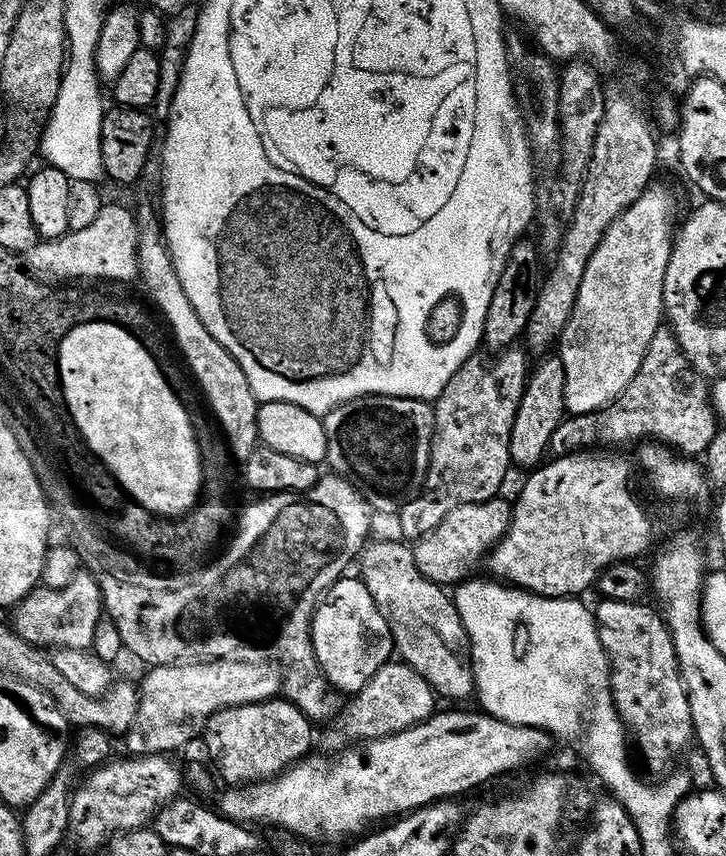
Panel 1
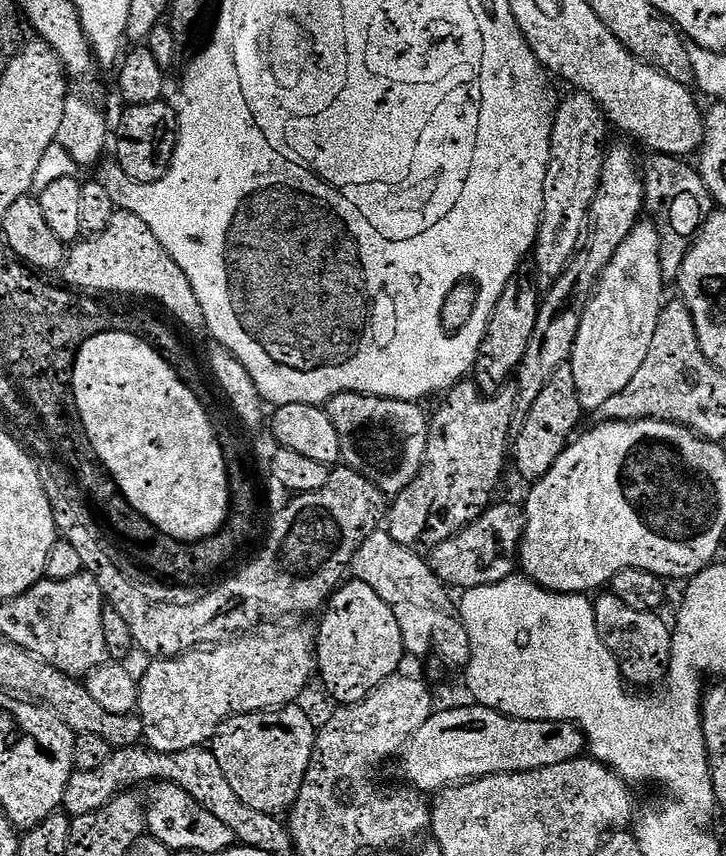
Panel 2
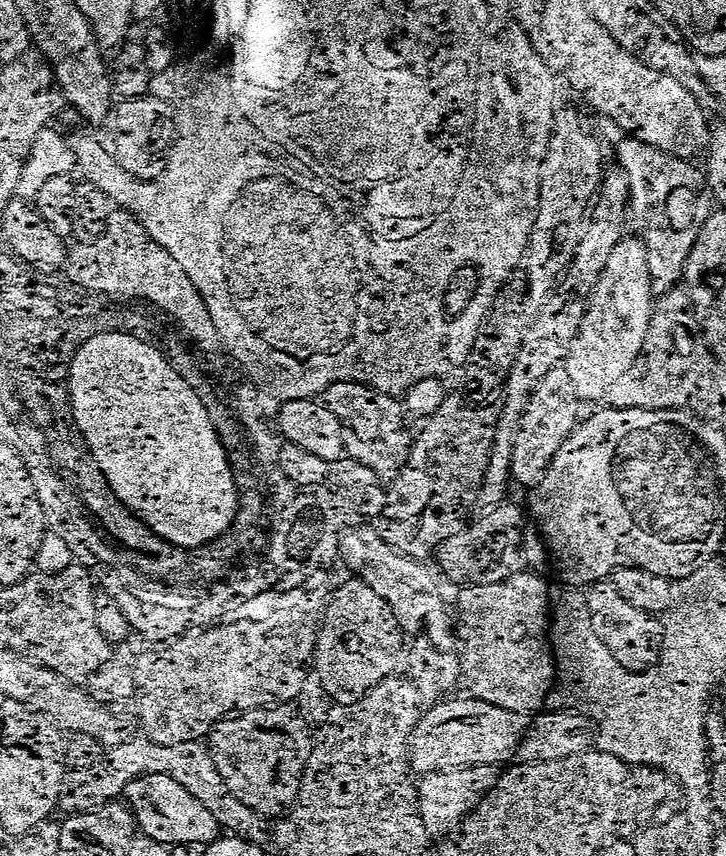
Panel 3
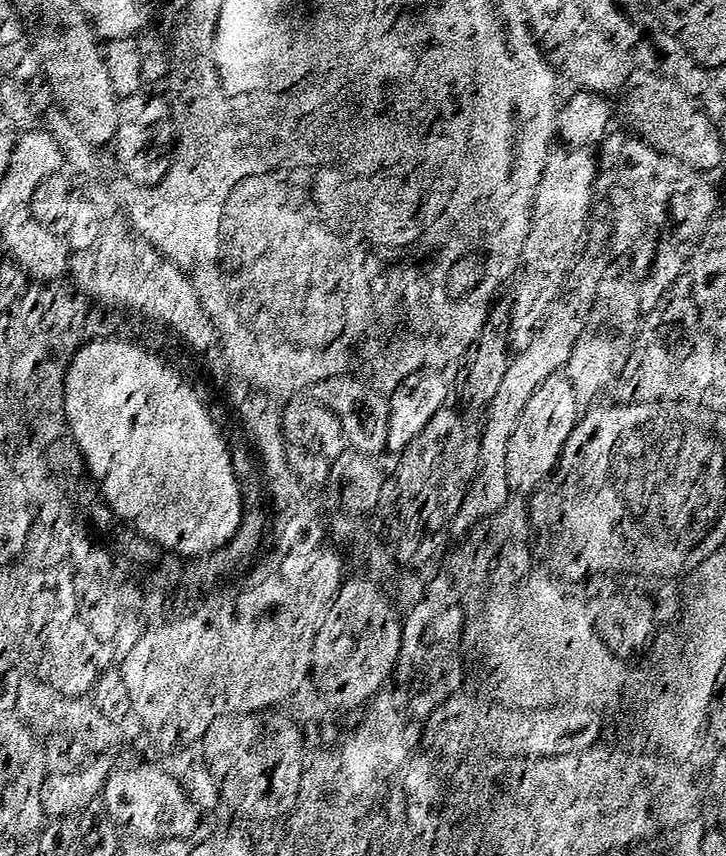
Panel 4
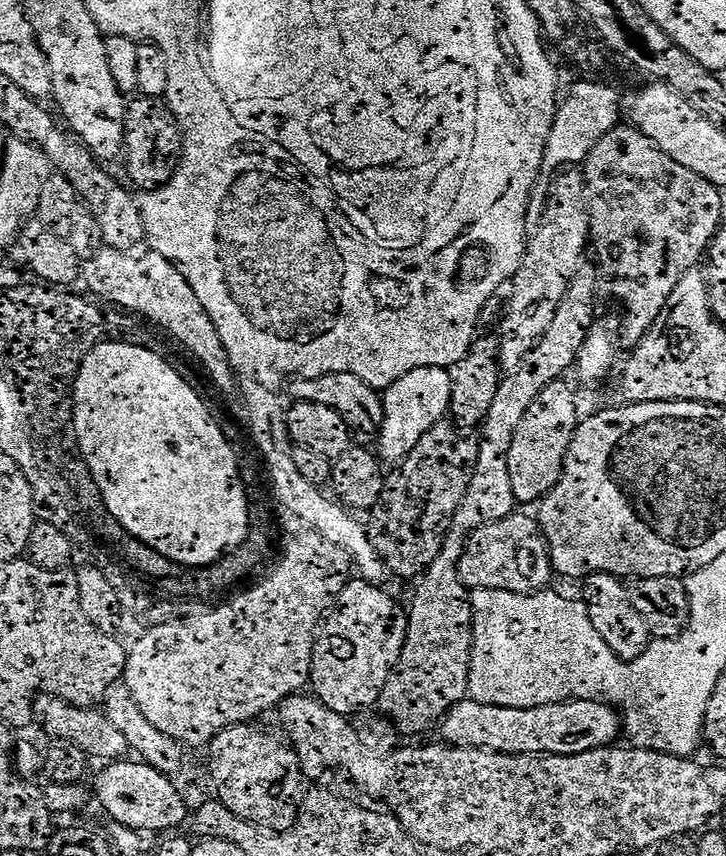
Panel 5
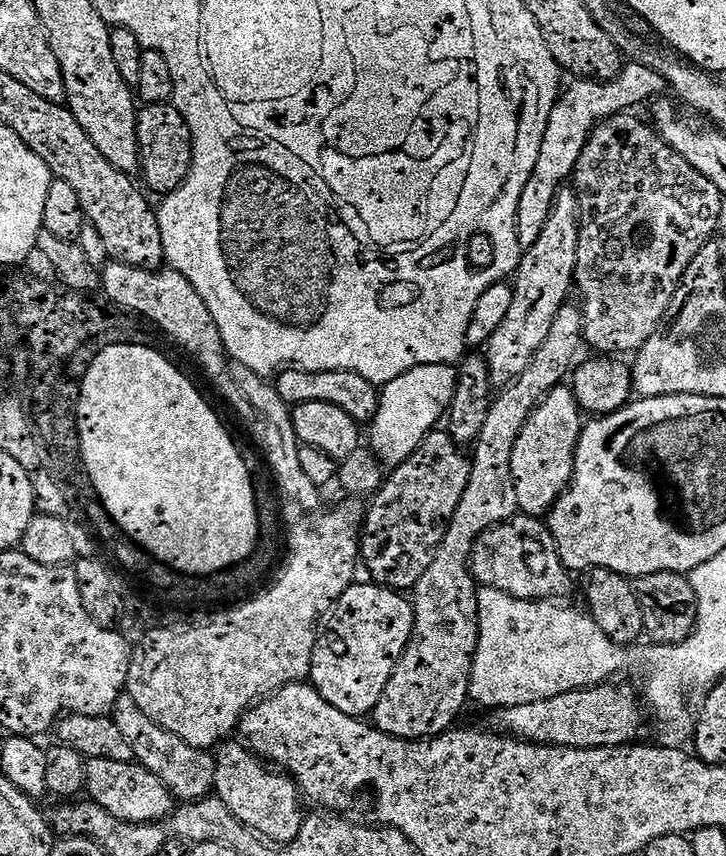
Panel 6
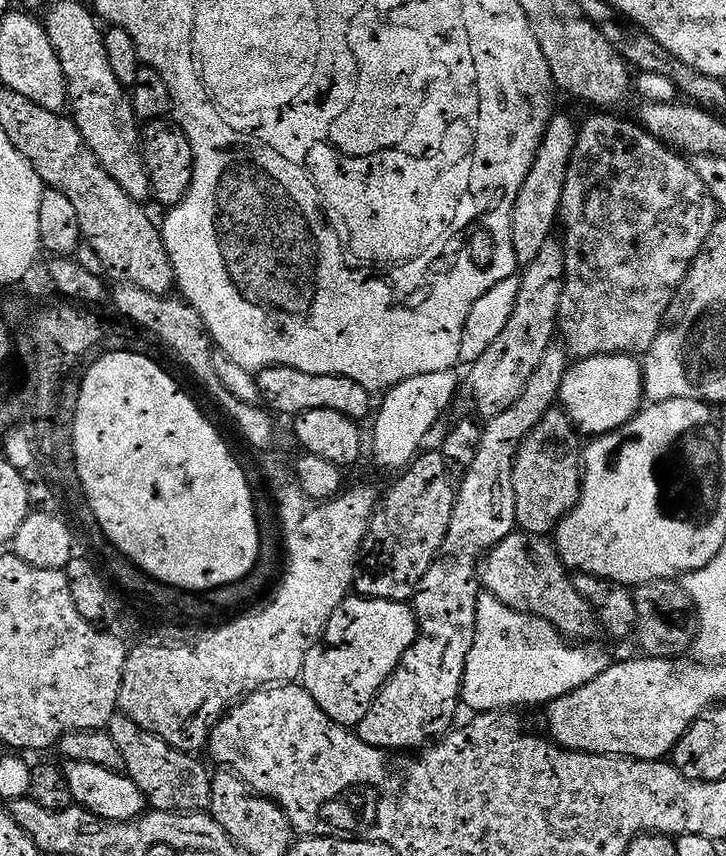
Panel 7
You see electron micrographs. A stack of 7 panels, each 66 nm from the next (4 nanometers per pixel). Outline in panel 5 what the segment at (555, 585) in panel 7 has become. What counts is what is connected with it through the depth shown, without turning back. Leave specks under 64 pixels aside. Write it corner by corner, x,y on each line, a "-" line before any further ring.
519,514
474,530
460,559
460,581
469,590
506,590
531,596
533,592
542,592
549,587
548,575
551,577
553,572
539,523
533,517
531,520

